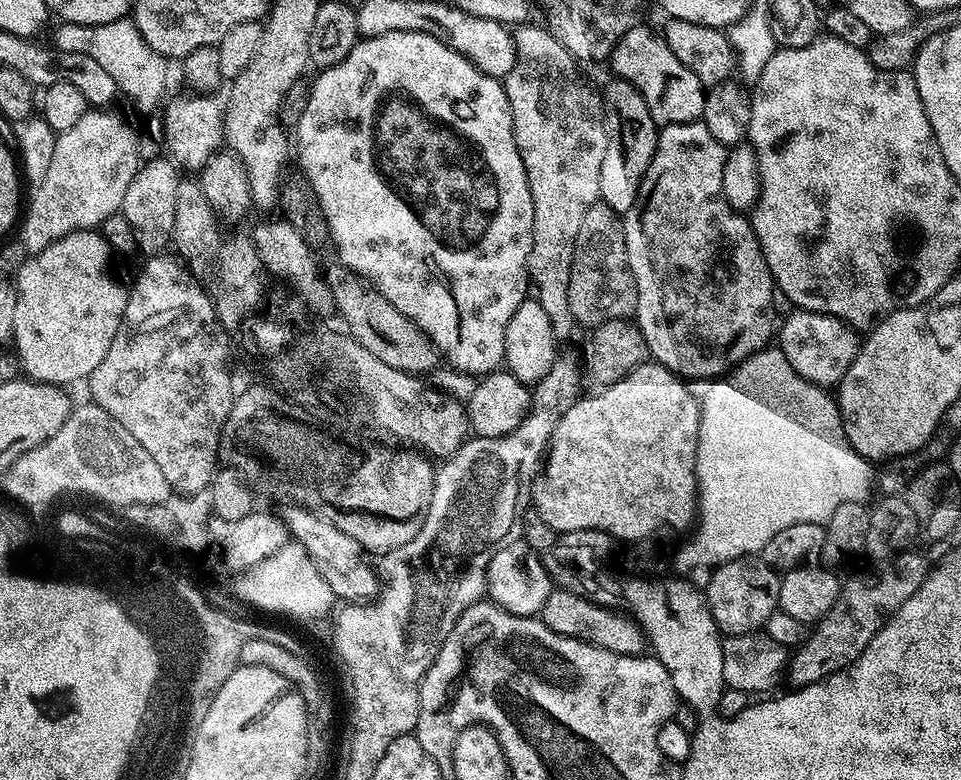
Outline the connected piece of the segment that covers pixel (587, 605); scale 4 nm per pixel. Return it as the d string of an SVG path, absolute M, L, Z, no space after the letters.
M553 587L550 598L546 598L546 606L542 606L538 616L544 621L547 628L554 630L554 634L578 638L587 644L610 650L614 654L645 655L646 635L644 629L636 623L627 611L615 612L614 609L608 608L612 606L605 606L595 599L593 599L594 601L587 600L586 597L571 592L571 590L576 590L571 587L568 588Z

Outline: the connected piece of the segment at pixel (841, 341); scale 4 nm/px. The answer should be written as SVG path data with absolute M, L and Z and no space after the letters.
M793 311L793 316L784 320L784 325L778 328L778 347L781 354L790 362L792 369L804 380L809 380L817 388L825 390L839 385L846 370L854 362L860 351L861 341L856 340L857 333L841 320L827 316L821 312Z

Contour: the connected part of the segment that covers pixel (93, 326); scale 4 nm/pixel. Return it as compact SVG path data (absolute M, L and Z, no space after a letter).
M85 230L83 232L71 232L68 236L63 236L61 240L54 240L50 246L46 246L46 250L29 255L27 259L20 264L18 271L15 273L16 284L14 283L14 307L11 309L12 316L12 336L16 339L15 355L18 357L18 364L21 369L24 368L29 377L33 381L41 384L55 384L57 386L69 386L75 380L80 382L87 381L91 372L102 362L102 358L106 357L106 352L110 349L110 344L114 340L114 336L118 332L120 323L123 320L123 314L126 310L128 292L126 288L119 284L114 277L108 273L108 254L110 255L110 247L107 241L103 239L101 233L96 230Z

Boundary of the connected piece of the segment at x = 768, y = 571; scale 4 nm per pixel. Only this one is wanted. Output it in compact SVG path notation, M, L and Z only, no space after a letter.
M762 558L727 560L711 569L706 599L716 628L724 636L759 633L770 615L780 606L781 573Z

